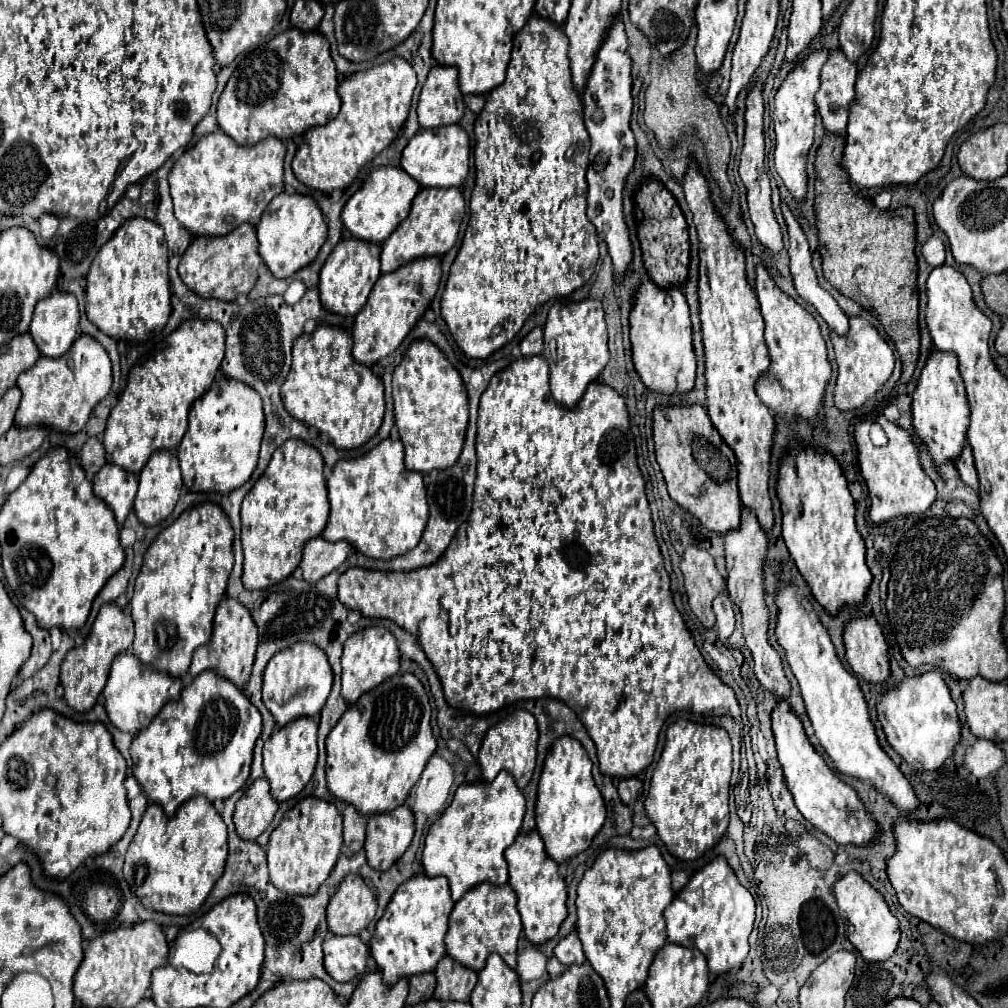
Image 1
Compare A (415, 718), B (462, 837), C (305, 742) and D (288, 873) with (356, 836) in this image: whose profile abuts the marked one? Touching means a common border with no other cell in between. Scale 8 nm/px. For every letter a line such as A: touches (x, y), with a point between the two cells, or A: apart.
A: touches (357, 811)
B: apart
C: apart
D: touches (342, 831)

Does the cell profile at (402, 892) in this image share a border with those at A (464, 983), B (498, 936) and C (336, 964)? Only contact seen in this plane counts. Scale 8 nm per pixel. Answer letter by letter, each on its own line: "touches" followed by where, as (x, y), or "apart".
A: touches (438, 962)
B: touches (447, 929)
C: touches (369, 949)

